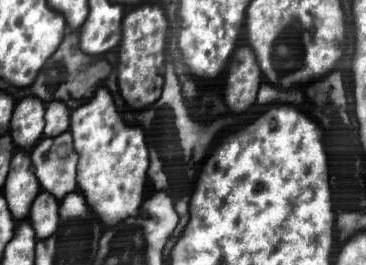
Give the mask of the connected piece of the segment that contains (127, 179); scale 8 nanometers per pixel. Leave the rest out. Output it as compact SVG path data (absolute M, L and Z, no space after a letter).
M101 86L95 96L71 112L73 148L79 156L77 188L105 226L115 226L127 216L135 216L143 202L148 181L149 151L143 128L129 126L119 116L111 92Z

